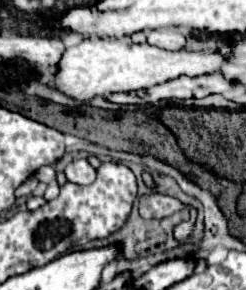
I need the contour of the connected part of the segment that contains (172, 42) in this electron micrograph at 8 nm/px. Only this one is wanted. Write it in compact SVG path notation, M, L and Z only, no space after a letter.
M157 28L149 32L149 40L151 46L157 48L165 48L165 50L181 50L185 48L185 34L179 28Z

